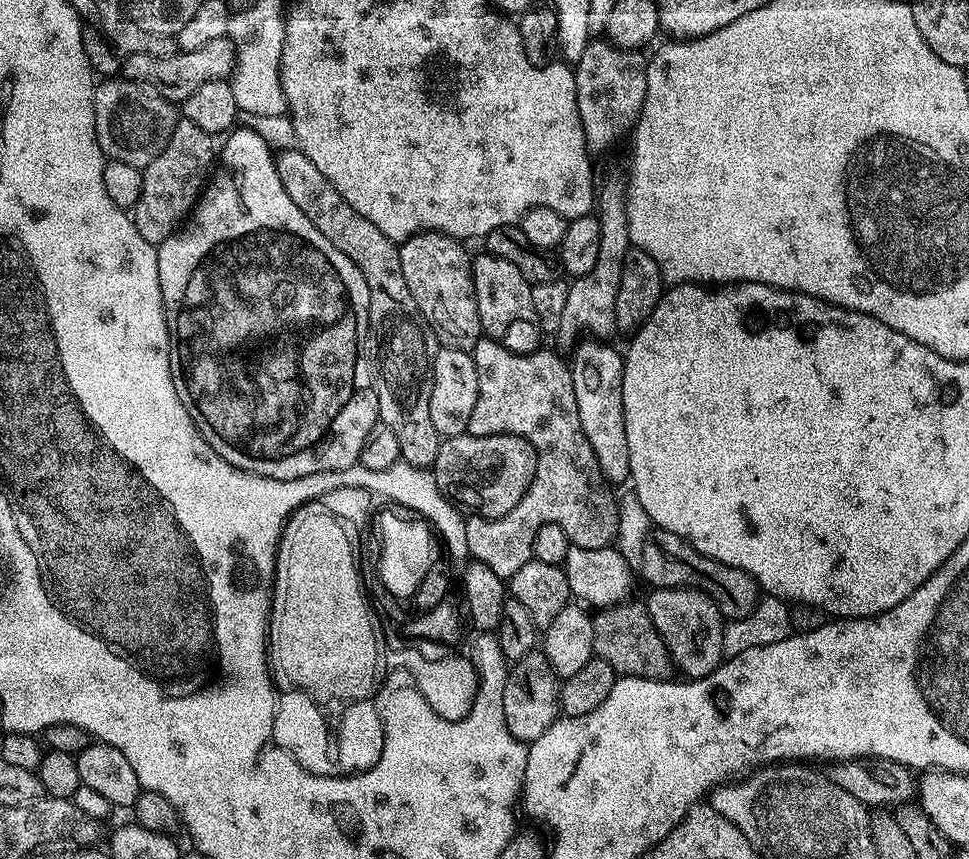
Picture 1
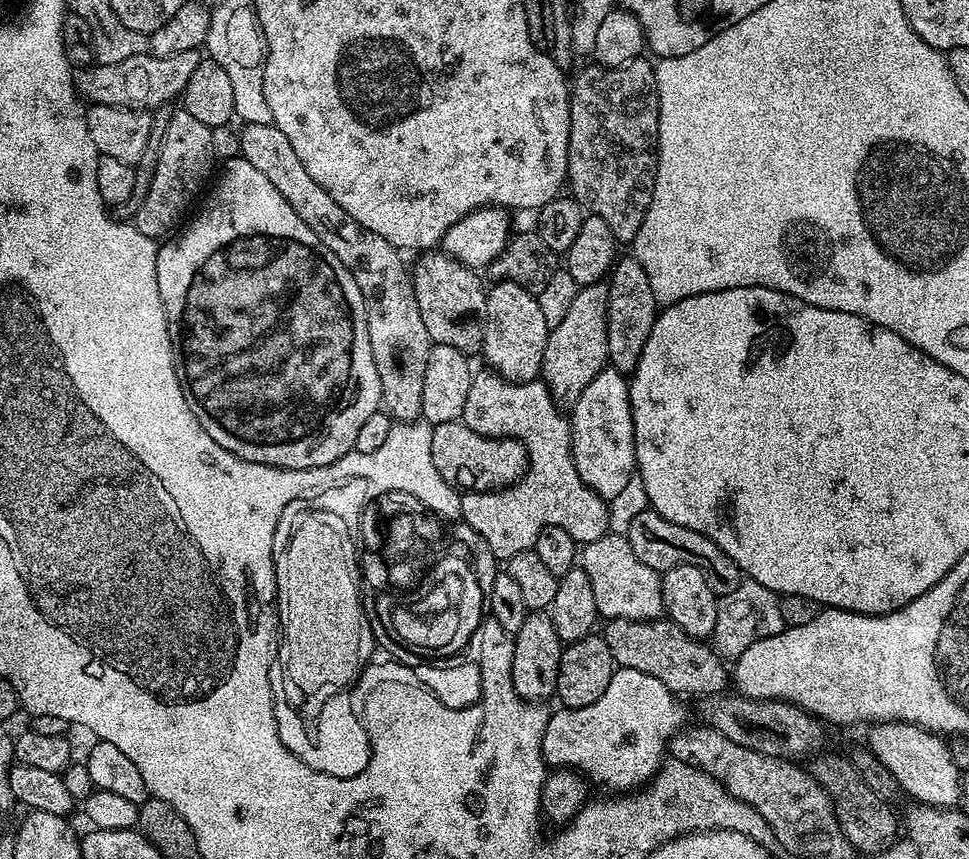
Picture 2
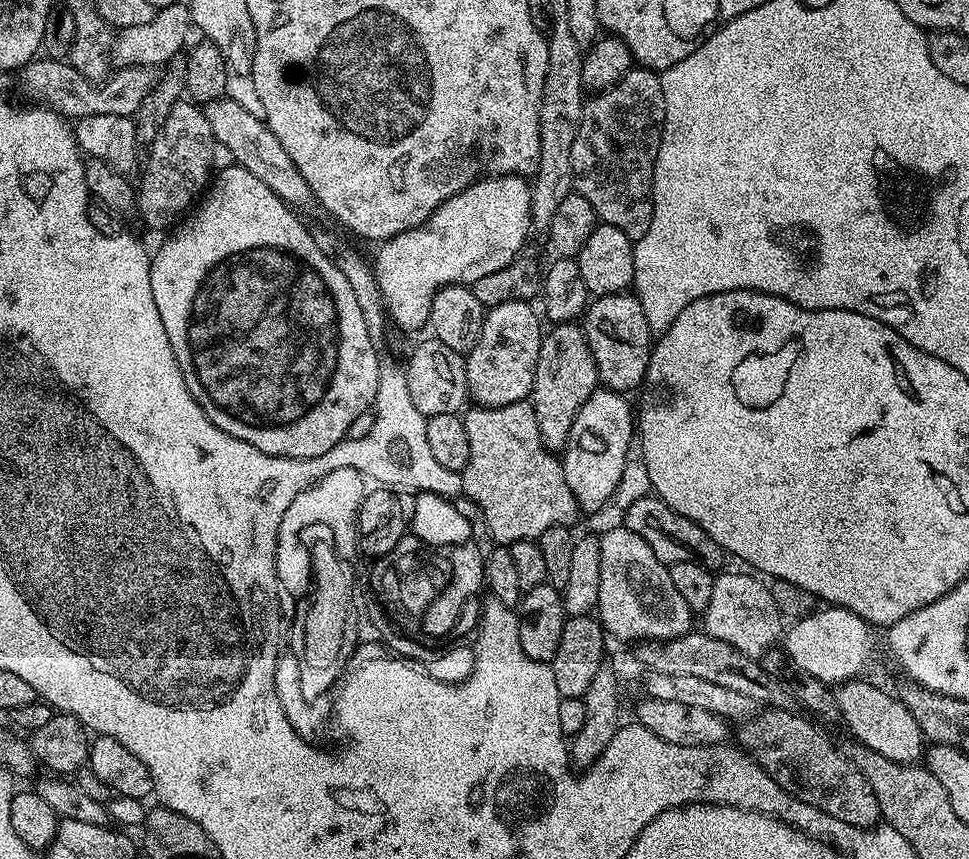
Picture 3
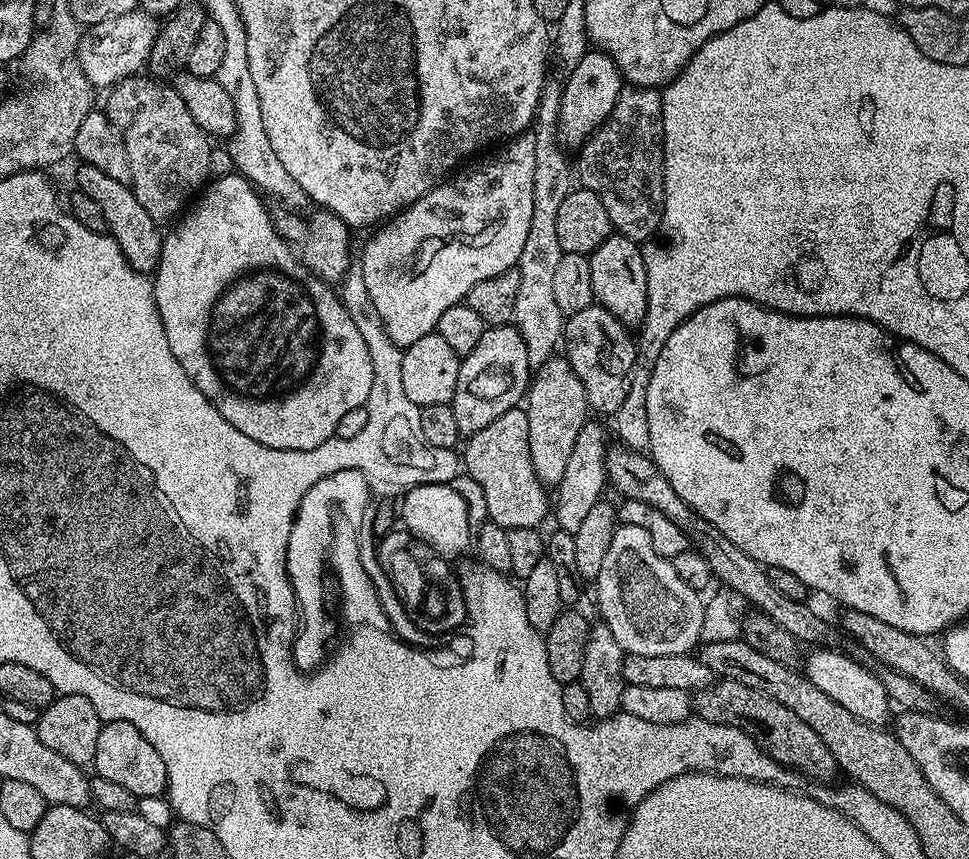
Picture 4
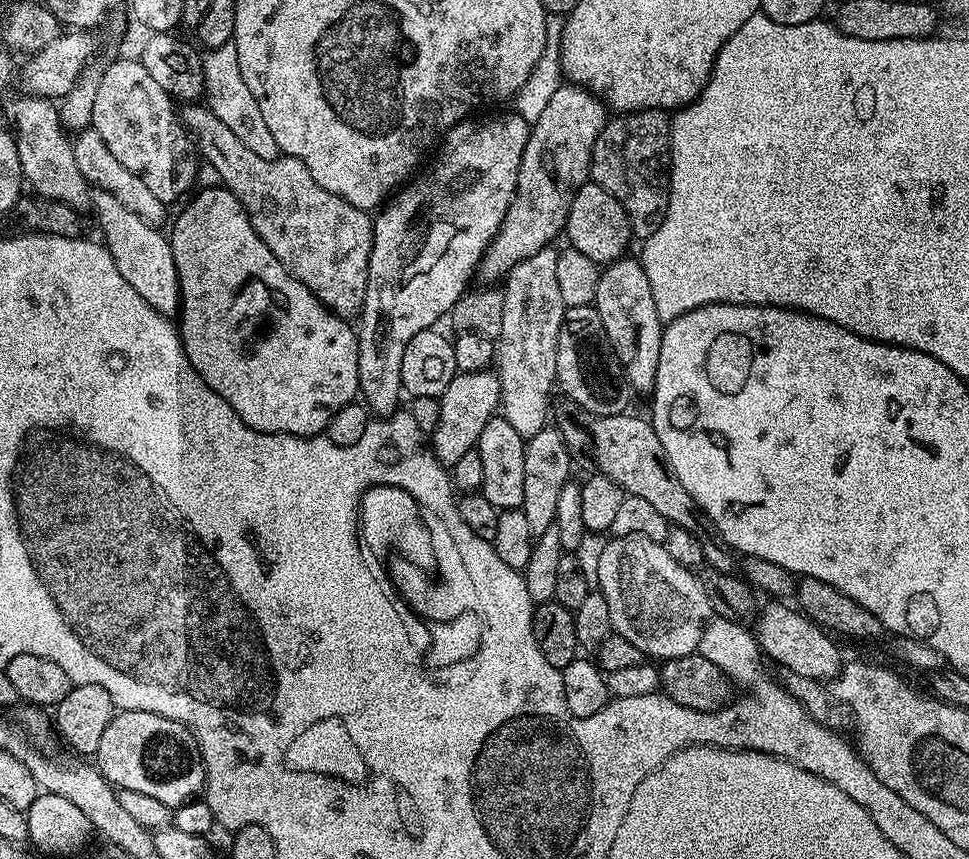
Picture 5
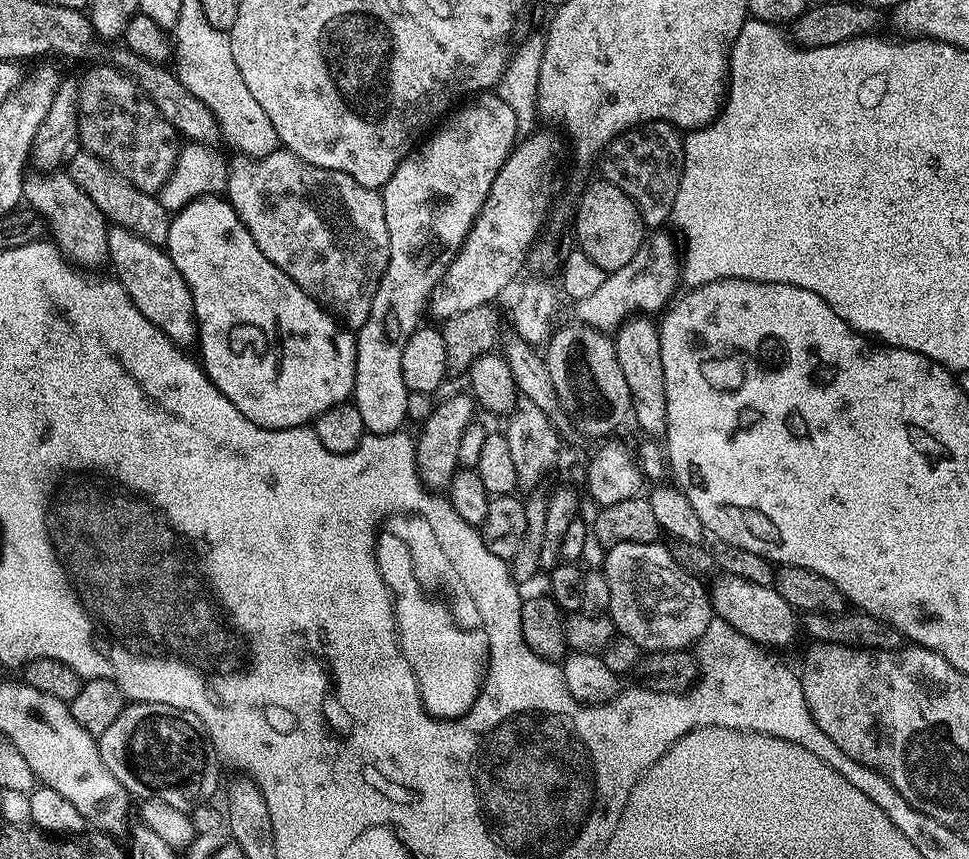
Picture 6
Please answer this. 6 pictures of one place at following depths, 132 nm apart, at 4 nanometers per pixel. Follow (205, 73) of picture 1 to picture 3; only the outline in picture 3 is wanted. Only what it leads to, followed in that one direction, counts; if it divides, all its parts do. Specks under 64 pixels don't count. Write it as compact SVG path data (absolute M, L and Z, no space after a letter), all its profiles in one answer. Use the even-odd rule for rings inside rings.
M37 58L30 61L24 65L22 75L24 75L25 90L36 99L33 101L56 109L65 118L79 118L94 114L135 117L139 107L142 106L143 98L150 93L158 79L156 68L133 64L117 67L107 80L97 86L93 81L86 79L72 64L51 58Z

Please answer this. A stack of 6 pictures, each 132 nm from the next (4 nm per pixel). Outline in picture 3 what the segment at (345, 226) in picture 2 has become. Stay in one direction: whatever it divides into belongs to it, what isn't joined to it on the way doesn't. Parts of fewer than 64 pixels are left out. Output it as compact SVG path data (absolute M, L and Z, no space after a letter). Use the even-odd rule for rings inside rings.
M227 98L211 100L209 104L203 105L203 109L206 122L210 122L210 130L214 130L217 145L223 151L225 148L236 159L233 161L239 167L250 170L254 178L262 178L262 182L266 182L266 186L270 186L270 190L274 190L274 194L278 194L278 198L285 200L293 209L301 210L313 203L312 191L310 186L306 186L306 178L298 174L298 166L294 166L282 142L274 138L261 117L250 114L250 110L245 110L243 106L238 106L238 102Z

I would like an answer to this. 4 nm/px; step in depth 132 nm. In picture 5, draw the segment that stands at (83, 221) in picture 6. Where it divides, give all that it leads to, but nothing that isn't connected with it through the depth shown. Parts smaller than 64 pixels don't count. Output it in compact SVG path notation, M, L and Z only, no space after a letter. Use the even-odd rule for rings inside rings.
M19 95L12 96L5 102L4 112L12 123L10 128L16 137L21 177L26 181L27 187L29 184L33 188L29 189L37 197L66 203L78 213L87 213L92 207L92 188L88 180L82 178L78 162L74 162L72 140L60 125L59 107L43 96Z

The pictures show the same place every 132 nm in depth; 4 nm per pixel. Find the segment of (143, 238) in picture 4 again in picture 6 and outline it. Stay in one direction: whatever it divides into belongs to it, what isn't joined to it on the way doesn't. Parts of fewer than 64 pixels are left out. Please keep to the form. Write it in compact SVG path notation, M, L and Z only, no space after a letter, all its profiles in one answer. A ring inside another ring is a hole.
M112 226L108 230L108 258L110 268L116 271L115 279L126 290L134 306L138 306L138 310L158 326L158 330L165 332L173 344L185 350L191 349L191 344L193 347L198 340L194 298L190 294L190 286L186 286L186 278L182 278L167 251L159 244L138 238L125 228Z

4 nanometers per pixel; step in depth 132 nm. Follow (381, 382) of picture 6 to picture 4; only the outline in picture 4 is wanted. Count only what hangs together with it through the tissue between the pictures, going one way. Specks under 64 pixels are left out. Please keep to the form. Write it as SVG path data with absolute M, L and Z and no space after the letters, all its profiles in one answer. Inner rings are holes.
M531 131L521 132L519 136L513 136L499 149L501 152L497 156L492 156L489 160L474 165L473 168L466 169L467 167L465 167L463 170L457 171L443 184L437 184L422 198L418 198L409 208L383 221L371 233L373 236L364 244L364 254L358 260L358 267L362 270L362 278L366 278L366 290L370 290L370 298L374 301L374 306L378 310L378 318L382 318L386 334L401 350L409 348L414 342L418 342L418 338L429 336L436 331L438 318L442 318L442 310L450 310L450 306L461 303L467 297L468 292L474 290L474 286L478 286L478 282L486 282L486 278L494 278L498 274L519 265L522 246L526 246L526 233L530 230L530 217L534 214L535 149L536 137Z

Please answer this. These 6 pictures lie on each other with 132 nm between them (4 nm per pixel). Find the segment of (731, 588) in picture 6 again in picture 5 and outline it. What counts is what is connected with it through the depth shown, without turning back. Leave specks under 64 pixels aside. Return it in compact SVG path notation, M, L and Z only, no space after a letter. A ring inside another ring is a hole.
M768 602L768 605L763 608L764 605L759 609L754 620L754 625L756 624L754 635L756 643L760 645L761 653L767 659L769 656L774 663L781 664L781 669L802 674L802 678L821 682L831 681L842 667L840 652L832 641L835 639L791 603Z

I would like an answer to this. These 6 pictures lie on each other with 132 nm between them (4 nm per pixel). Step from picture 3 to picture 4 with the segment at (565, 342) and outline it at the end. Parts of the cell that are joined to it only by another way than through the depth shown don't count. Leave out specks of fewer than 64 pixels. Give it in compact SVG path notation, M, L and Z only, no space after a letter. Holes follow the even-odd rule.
M551 356L535 369L528 386L526 411L530 422L530 462L534 466L534 474L538 474L546 486L560 484L566 461L574 450L574 442L582 426L590 420L586 390L582 390L582 382L578 382L578 374L574 374L567 356Z

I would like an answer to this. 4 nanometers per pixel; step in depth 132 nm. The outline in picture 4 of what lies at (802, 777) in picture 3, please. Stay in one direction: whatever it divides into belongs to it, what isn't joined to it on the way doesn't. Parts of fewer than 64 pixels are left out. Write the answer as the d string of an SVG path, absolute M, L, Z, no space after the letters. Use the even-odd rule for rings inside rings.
M720 678L710 687L699 689L692 696L692 706L699 719L743 728L745 732L755 734L760 749L784 768L820 780L816 782L828 782L832 775L837 775L836 759L830 750L826 750L826 742L822 742L822 738L818 738L818 734L814 734L814 730L810 730L810 726L798 718L798 714L786 710L782 702L770 698L770 694L762 694L762 690Z

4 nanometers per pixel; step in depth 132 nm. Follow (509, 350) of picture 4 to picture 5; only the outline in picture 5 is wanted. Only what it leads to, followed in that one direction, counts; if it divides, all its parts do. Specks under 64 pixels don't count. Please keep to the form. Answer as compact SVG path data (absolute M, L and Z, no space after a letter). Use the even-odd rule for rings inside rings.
M492 370L460 372L438 399L438 426L430 433L430 447L440 464L451 466L475 449L482 438L482 430L486 430L486 422L497 415L500 408L500 377Z

